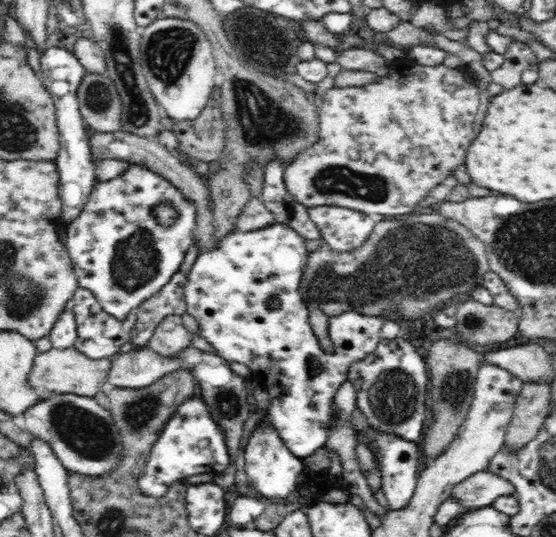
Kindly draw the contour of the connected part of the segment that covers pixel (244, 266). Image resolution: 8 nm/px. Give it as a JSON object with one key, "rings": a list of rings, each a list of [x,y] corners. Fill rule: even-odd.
{"rings":[[[276,221],[260,230],[232,232],[222,237],[221,244],[216,248],[198,255],[187,274],[188,282],[184,288],[187,313],[200,324],[200,335],[216,348],[217,356],[229,363],[242,363],[251,369],[250,379],[269,392],[269,422],[278,431],[278,437],[288,450],[302,459],[325,446],[335,417],[334,395],[347,380],[352,365],[362,362],[362,358],[369,357],[376,351],[384,326],[383,318],[346,312],[348,332],[344,322],[344,328],[340,332],[330,332],[330,342],[334,348],[326,352],[320,346],[310,328],[309,309],[306,309],[300,295],[299,282],[309,257],[304,242],[306,239],[291,226]],[[274,298],[280,301],[278,309],[269,308],[269,302]]]}

